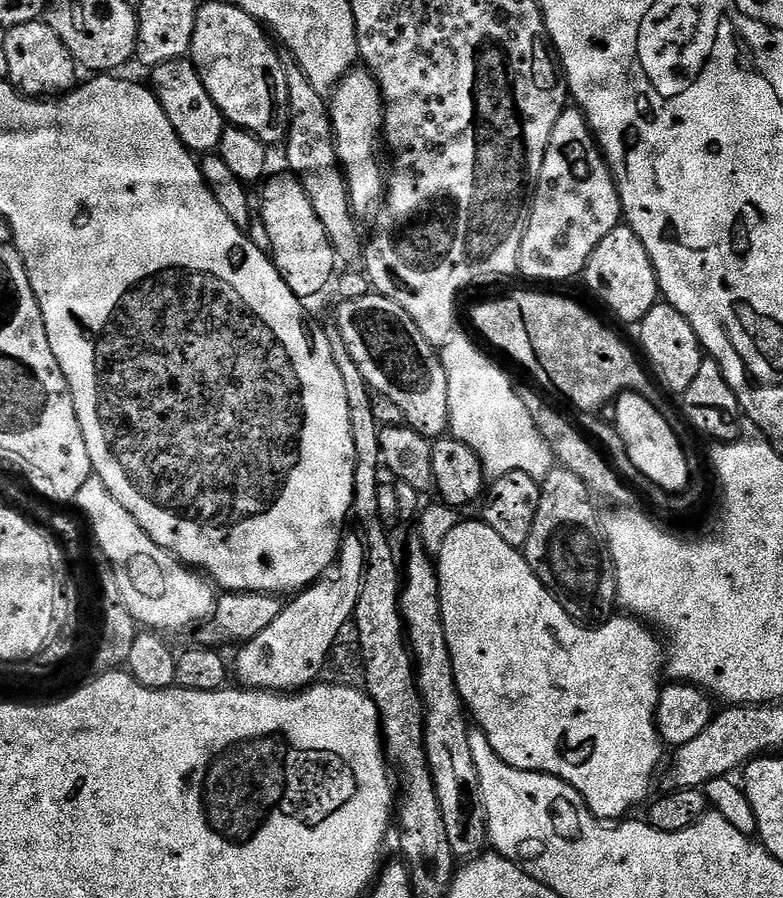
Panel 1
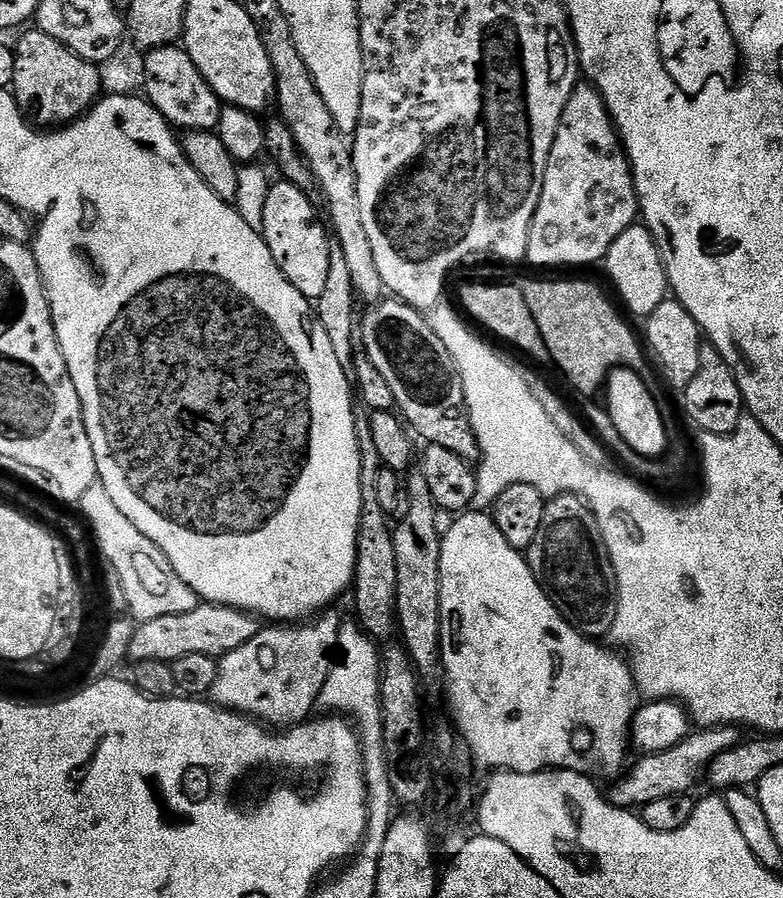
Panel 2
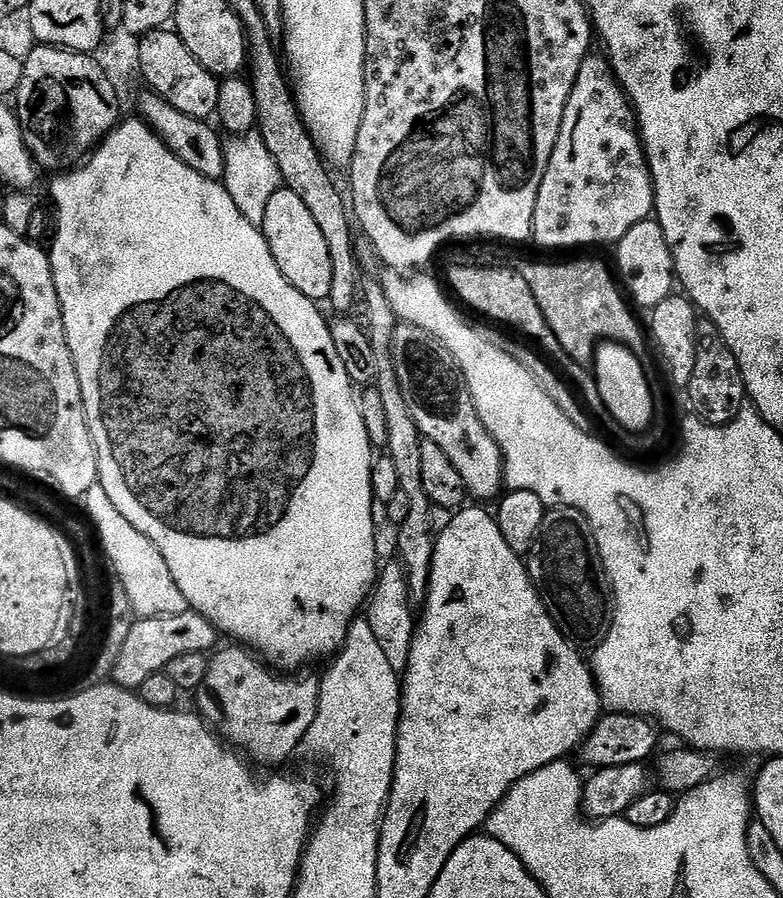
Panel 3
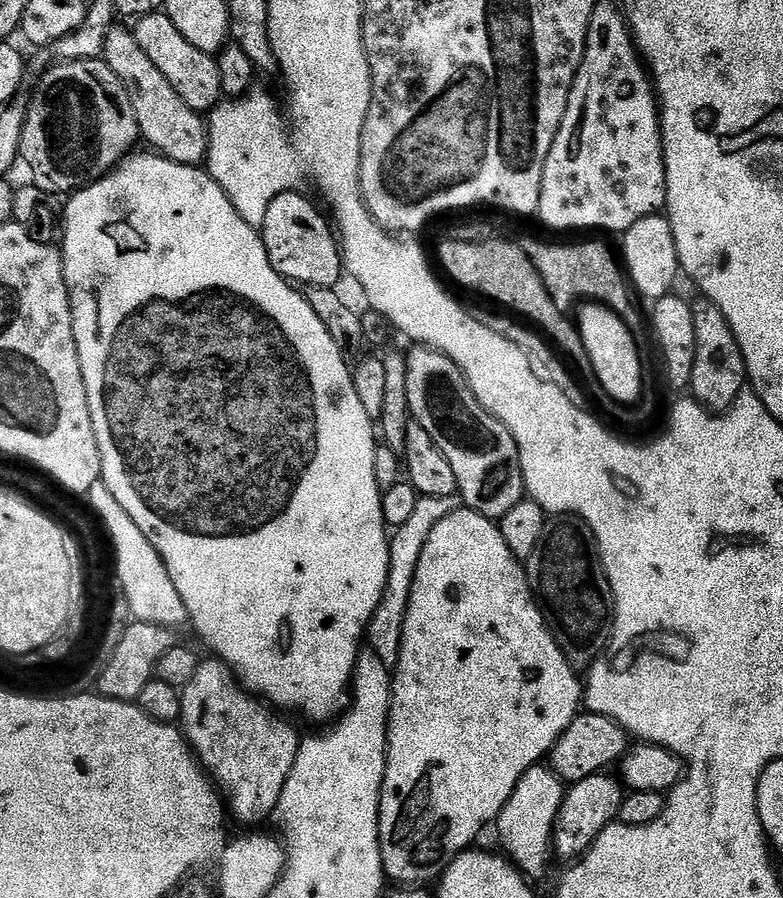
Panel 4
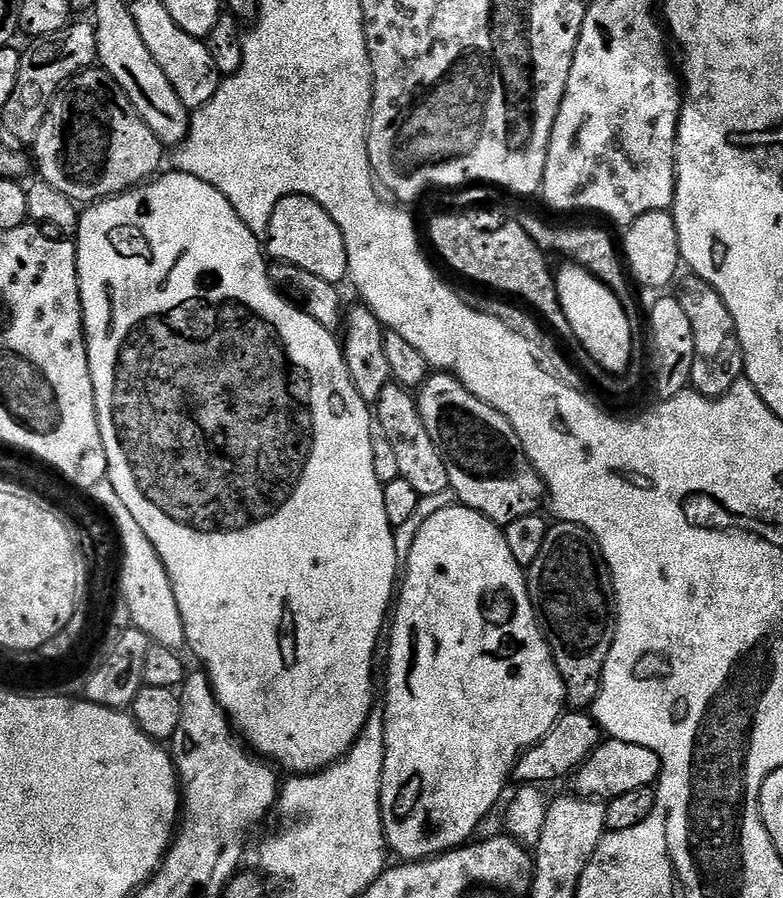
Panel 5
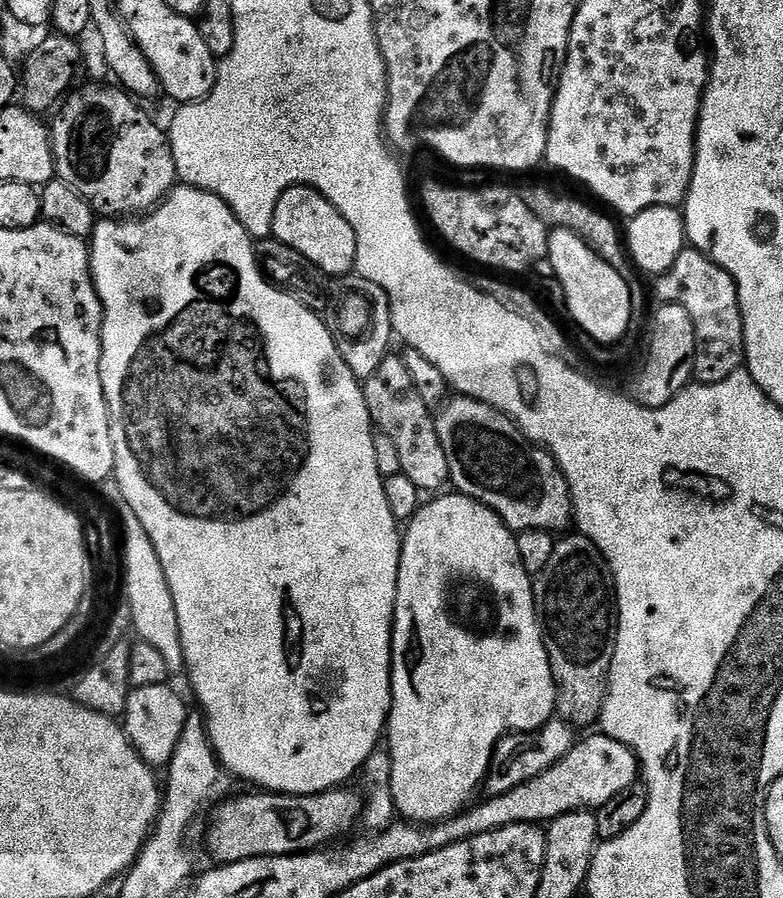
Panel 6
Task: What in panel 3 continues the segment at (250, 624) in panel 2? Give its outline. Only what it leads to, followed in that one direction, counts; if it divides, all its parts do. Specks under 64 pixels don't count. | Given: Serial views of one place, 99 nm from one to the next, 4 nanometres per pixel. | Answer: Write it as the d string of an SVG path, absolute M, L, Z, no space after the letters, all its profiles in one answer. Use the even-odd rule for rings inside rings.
M191 610L182 614L133 619L130 634L126 634L126 642L122 642L122 650L118 653L118 662L114 662L111 683L128 692L136 692L142 682L146 682L146 678L165 671L168 664L181 654L211 653L217 647L216 639L216 627L206 618L202 618L202 614Z

